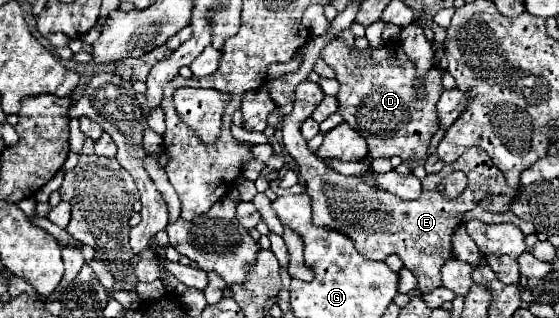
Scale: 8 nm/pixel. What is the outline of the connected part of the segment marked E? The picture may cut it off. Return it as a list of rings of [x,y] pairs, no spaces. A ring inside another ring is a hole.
[[[302,81],[296,91],[292,113],[282,117],[282,145],[286,153],[294,159],[300,183],[306,187],[306,193],[312,201],[312,223],[316,227],[342,231],[346,237],[354,241],[356,251],[366,259],[384,261],[392,253],[398,255],[404,267],[410,269],[418,279],[418,291],[422,295],[442,287],[440,269],[444,267],[446,261],[454,259],[452,233],[460,223],[464,223],[464,215],[470,213],[488,195],[506,195],[508,199],[514,199],[518,195],[518,189],[506,183],[502,171],[492,163],[486,151],[478,147],[472,147],[474,151],[466,151],[458,159],[463,162],[460,171],[468,177],[468,187],[458,199],[452,201],[442,197],[442,193],[438,193],[436,189],[442,179],[442,173],[426,175],[426,179],[422,181],[422,193],[414,201],[402,201],[396,195],[378,191],[358,175],[354,177],[340,175],[334,169],[330,169],[322,159],[318,159],[314,153],[310,153],[306,147],[306,139],[302,139],[300,135],[302,121],[306,121],[314,113],[314,109],[320,105],[322,99],[324,93],[318,83]]]

